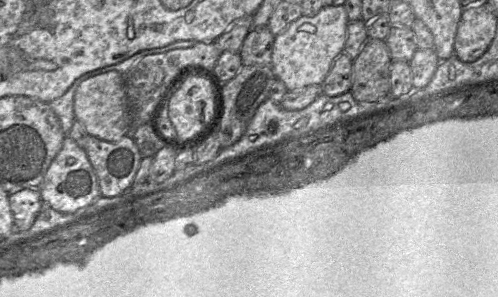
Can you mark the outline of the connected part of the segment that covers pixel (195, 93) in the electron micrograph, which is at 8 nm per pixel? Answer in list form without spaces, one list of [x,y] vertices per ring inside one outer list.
[[[204,78],[188,79],[173,96],[169,116],[180,139],[193,139],[206,130],[218,111],[218,95]]]

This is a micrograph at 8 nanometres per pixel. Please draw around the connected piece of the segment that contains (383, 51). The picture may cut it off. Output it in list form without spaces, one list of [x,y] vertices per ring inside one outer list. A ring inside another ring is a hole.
[[[368,38],[352,65],[351,93],[357,101],[375,102],[391,89],[391,63],[386,40]]]

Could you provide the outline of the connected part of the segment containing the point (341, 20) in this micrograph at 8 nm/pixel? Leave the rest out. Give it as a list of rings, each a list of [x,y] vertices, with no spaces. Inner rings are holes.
[[[325,5],[316,15],[302,15],[274,38],[271,68],[288,90],[322,85],[335,59],[344,52],[349,19],[344,5]]]

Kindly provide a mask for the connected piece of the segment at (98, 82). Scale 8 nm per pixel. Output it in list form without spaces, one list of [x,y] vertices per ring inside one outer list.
[[[111,70],[83,80],[74,96],[75,119],[79,120],[90,136],[116,142],[131,133],[131,118],[125,91],[125,75]]]

